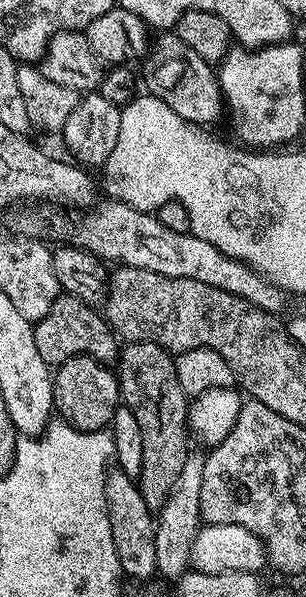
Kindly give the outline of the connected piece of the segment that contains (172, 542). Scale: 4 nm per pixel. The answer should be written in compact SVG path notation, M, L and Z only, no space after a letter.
M191 453L187 457L184 468L180 468L180 476L170 487L161 510L156 514L154 528L154 547L156 548L156 571L159 575L177 580L191 569L190 557L192 544L203 525L200 516L200 480L204 480L205 457L200 453Z

